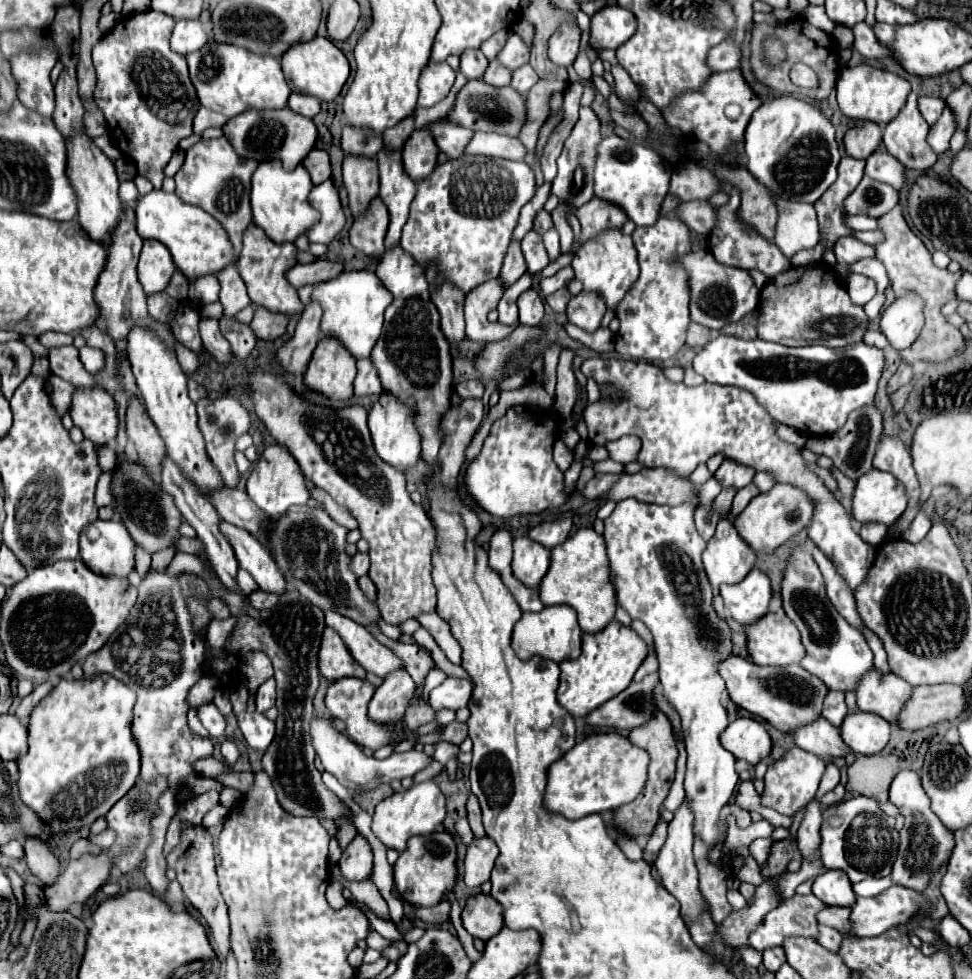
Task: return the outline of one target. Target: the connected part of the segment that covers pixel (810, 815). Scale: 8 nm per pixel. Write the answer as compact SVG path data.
M811 800L805 808L805 814L797 832L797 844L803 858L809 858L817 852L821 844L819 826L821 826L821 800Z

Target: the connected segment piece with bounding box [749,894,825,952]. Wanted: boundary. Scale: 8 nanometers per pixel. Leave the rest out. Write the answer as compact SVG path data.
M791 896L783 900L775 910L771 910L761 926L749 934L749 946L755 950L767 950L781 946L787 936L807 936L815 938L815 914L819 906L825 906L821 900L811 896Z

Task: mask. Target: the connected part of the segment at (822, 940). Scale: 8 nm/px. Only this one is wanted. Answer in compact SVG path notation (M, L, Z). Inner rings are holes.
M819 924L819 934L817 934L817 942L821 946L825 946L827 950L831 952L837 952L839 950L839 942L843 940L843 934L835 928L829 928L825 924Z

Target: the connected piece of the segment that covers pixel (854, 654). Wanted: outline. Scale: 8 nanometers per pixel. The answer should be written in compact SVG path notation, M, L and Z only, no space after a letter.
M795 546L791 550L781 580L781 596L783 596L783 610L797 626L801 642L807 650L801 666L811 674L815 674L817 678L821 678L829 686L829 690L841 690L841 692L855 690L861 674L865 674L867 668L873 666L873 654L863 634L851 624L847 624L847 620L837 612L837 608L827 596L819 566L811 558L811 554L807 554L801 546Z

